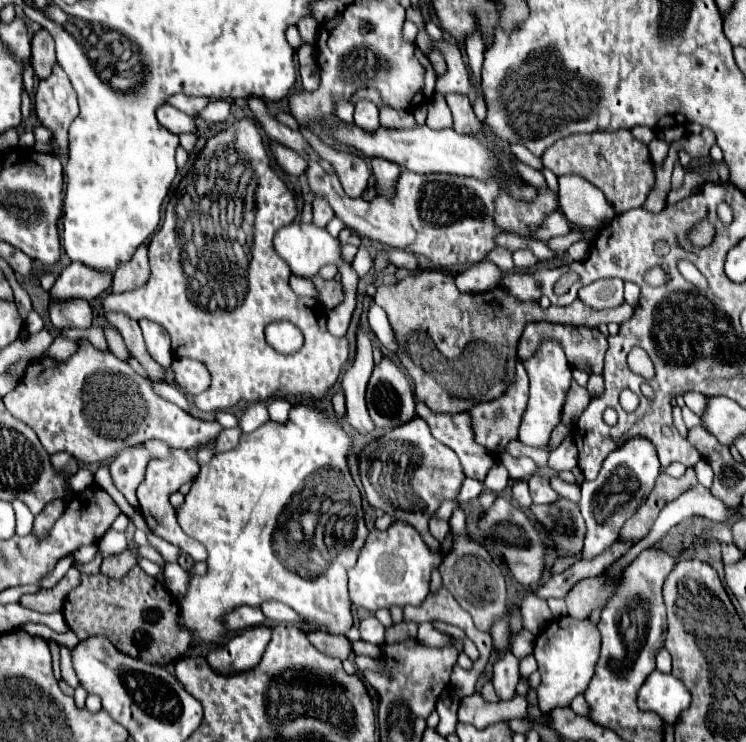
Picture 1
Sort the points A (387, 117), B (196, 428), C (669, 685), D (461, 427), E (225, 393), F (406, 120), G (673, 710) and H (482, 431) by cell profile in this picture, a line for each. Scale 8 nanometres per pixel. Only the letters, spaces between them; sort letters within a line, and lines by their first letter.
A F
B
C G
D
E
H

